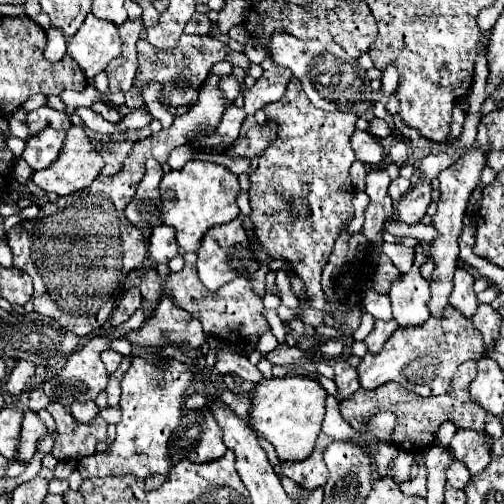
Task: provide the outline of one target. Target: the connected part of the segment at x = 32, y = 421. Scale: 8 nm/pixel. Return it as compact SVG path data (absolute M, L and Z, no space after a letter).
M30 409L24 411L24 421L22 421L22 431L20 431L20 445L16 449L14 459L16 461L30 461L34 451L36 451L36 441L46 435L44 423L38 419L38 415Z

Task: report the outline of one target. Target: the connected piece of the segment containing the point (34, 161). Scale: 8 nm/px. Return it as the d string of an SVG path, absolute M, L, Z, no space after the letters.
M42 129L36 135L30 135L22 153L22 159L34 169L46 169L60 153L62 141L66 133L60 133L56 129Z

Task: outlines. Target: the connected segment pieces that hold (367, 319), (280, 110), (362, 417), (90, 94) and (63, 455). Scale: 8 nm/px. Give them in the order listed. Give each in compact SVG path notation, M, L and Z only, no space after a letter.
M364 313L364 317L362 317L362 325L360 325L360 329L354 333L354 339L364 339L364 337L372 331L374 321L376 321L376 319L374 319L370 313Z
M290 77L286 93L280 101L266 105L264 107L266 119L278 125L276 139L270 141L270 145L260 153L260 165L254 173L250 173L250 219L252 219L252 229L256 239L262 243L264 251L268 253L270 259L282 259L286 263L284 273L294 273L302 279L304 283L304 301L318 309L324 311L326 307L326 297L320 285L320 275L322 269L328 261L328 255L332 251L332 245L340 231L350 223L354 217L354 207L352 207L352 197L354 197L354 187L348 175L350 165L356 161L354 151L350 147L350 137L354 135L354 123L356 123L356 113L342 113L342 111L322 111L316 109L306 93L302 91L300 81L294 81Z
M474 361L460 365L458 371L454 373L454 379L452 379L448 393L438 395L438 397L421 397L393 381L372 391L360 388L354 397L350 397L348 401L344 401L340 405L340 413L342 413L344 421L348 421L354 429L360 429L360 427L364 429L366 427L364 421L374 417L376 413L392 411L398 421L396 421L394 431L388 435L388 441L392 441L394 445L398 445L404 451L424 453L436 441L436 433L444 421L452 421L458 429L474 429L474 431L484 429L484 421L486 421L484 409L480 409L478 405L468 401L468 385L472 383L474 375L476 375L476 363Z
M87 85L83 92L75 92L71 90L63 91L60 96L66 106L72 107L91 107L94 103L106 100L106 94L100 92L92 85Z
M50 403L46 411L56 421L58 437L54 441L52 455L58 461L92 455L96 451L96 443L106 439L106 421L102 417L94 417L92 423L76 423L60 403Z

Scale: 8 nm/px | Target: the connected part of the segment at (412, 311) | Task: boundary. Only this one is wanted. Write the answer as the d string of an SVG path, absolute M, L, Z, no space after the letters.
M416 245L416 261L410 273L400 275L400 281L392 285L390 299L392 299L392 313L396 323L404 327L412 325L424 325L424 321L430 319L426 301L428 301L428 281L420 275L420 265L426 259L424 245Z

